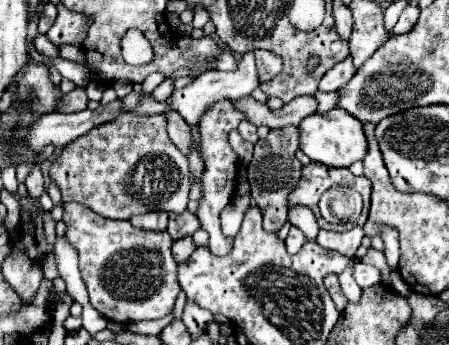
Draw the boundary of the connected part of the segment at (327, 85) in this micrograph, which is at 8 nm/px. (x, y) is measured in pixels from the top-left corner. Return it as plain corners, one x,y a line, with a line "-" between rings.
346,57
342,63
334,65
322,79
320,79
320,91
338,91
344,87
356,73
356,67
352,65
352,59

